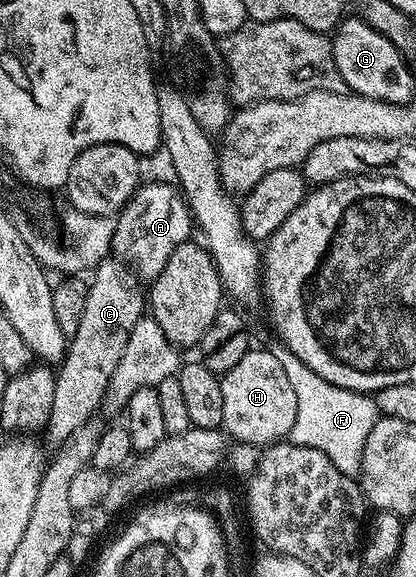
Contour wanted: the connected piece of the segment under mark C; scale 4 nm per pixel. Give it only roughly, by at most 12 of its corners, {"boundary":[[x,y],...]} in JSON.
{"boundary":[[120,259],[92,269],[43,428],[53,449],[103,407],[142,284]]}

